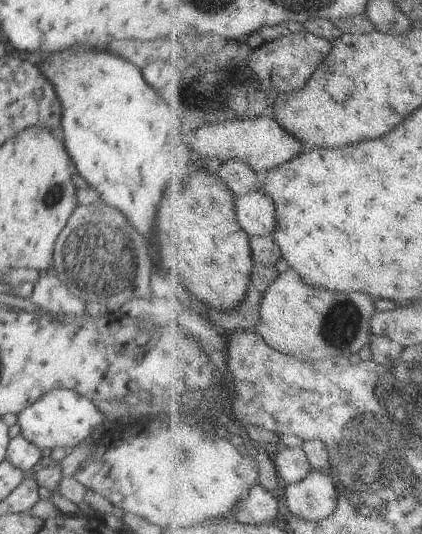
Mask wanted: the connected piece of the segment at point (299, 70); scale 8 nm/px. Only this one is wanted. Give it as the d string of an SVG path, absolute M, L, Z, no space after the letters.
M306 30L302 33L284 36L272 43L264 42L251 55L249 64L258 74L262 82L261 88L268 95L280 96L306 88L317 71L324 65L328 56L332 54L334 46L335 44L330 40Z

